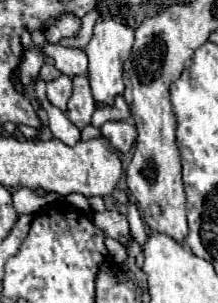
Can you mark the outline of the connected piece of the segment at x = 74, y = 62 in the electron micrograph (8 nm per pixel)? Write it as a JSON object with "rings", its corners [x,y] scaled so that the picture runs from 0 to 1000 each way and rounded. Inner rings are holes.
{"rings":[[[161,102],[142,116],[151,142],[179,149],[216,188],[243,195],[252,221],[307,248],[307,254],[344,254],[344,248],[399,248],[399,182],[381,162],[335,162],[335,155],[289,155],[271,142],[225,142],[206,129],[206,116],[188,102]]]}

